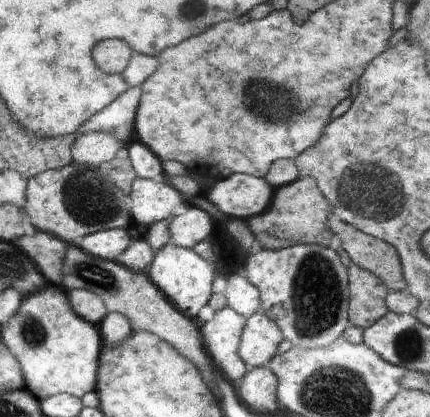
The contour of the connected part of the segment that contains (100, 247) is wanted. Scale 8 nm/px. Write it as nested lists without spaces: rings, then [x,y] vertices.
[[[109,229],[97,231],[77,239],[75,246],[103,260],[115,261],[131,242],[135,229]]]

